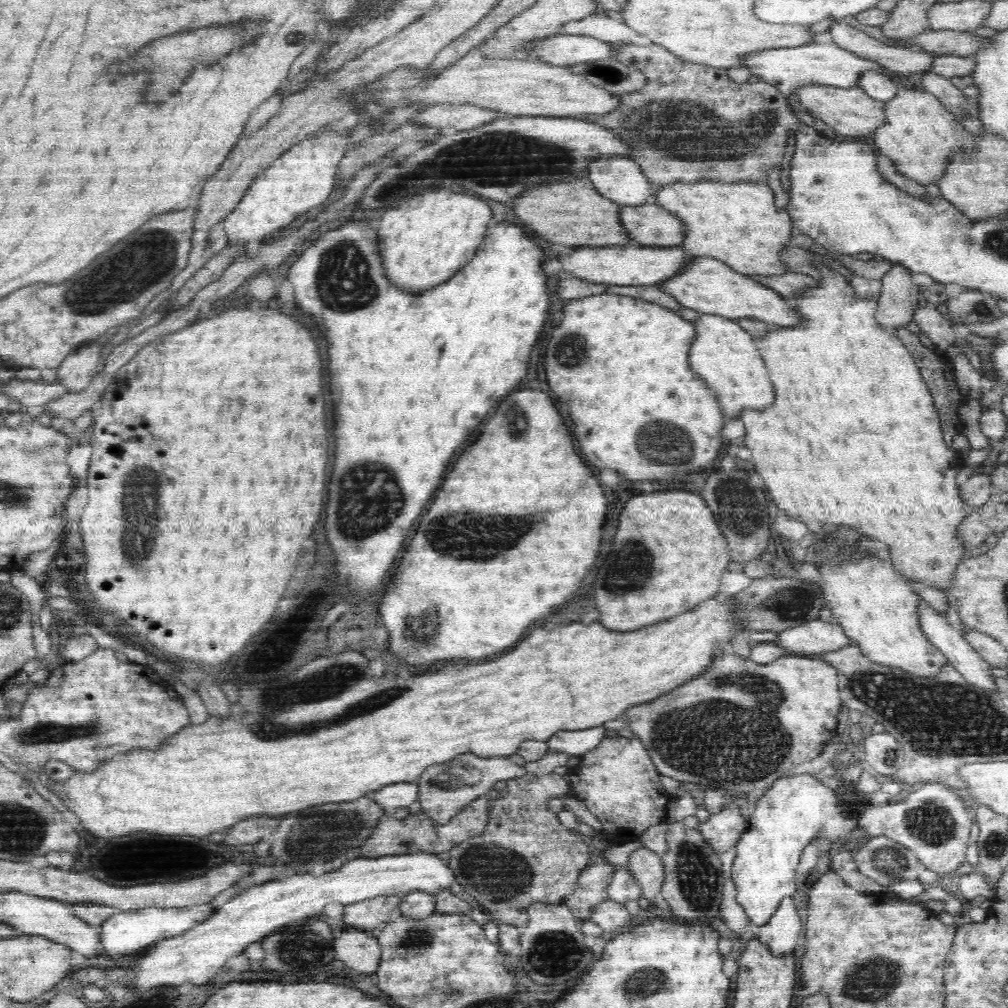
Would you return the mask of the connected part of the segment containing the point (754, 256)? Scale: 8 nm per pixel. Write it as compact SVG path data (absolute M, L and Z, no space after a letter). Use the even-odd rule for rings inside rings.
M710 180L696 184L678 182L660 187L651 202L678 214L689 227L685 241L679 245L689 254L698 258L716 258L744 275L780 277L790 274L782 263L781 253L784 246L790 245L794 233L793 218L787 208L778 209L774 191L766 184Z

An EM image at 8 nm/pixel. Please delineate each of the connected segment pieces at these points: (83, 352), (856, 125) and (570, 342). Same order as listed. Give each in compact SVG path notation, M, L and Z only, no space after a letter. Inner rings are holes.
M97 340L89 341L68 354L56 369L59 384L66 386L68 393L80 393L98 374L100 347Z
M809 85L794 90L794 93L800 97L802 111L824 121L824 124L832 127L839 137L865 136L872 139L874 130L886 125L885 102L874 100L860 87L838 89L832 86Z
M598 294L566 304L562 324L554 328L548 342L544 366L552 392L568 400L570 418L578 428L578 444L582 446L582 454L586 454L586 462L618 470L630 480L660 480L668 472L676 478L698 472L718 458L724 446L720 435L724 416L716 394L690 370L688 356L696 338L695 324L672 309L644 299Z

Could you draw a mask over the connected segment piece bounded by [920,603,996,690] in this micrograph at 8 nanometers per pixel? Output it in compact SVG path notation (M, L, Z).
M928 603L920 610L922 633L971 685L982 690L996 690L991 664L964 638L964 634L948 624L946 617Z

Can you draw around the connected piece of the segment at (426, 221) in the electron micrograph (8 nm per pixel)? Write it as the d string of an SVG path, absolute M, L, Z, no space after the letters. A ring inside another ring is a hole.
M444 188L426 189L406 198L401 205L388 208L380 217L378 246L386 258L386 270L402 286L434 286L467 266L486 236L492 220L490 206L472 194L456 194Z

